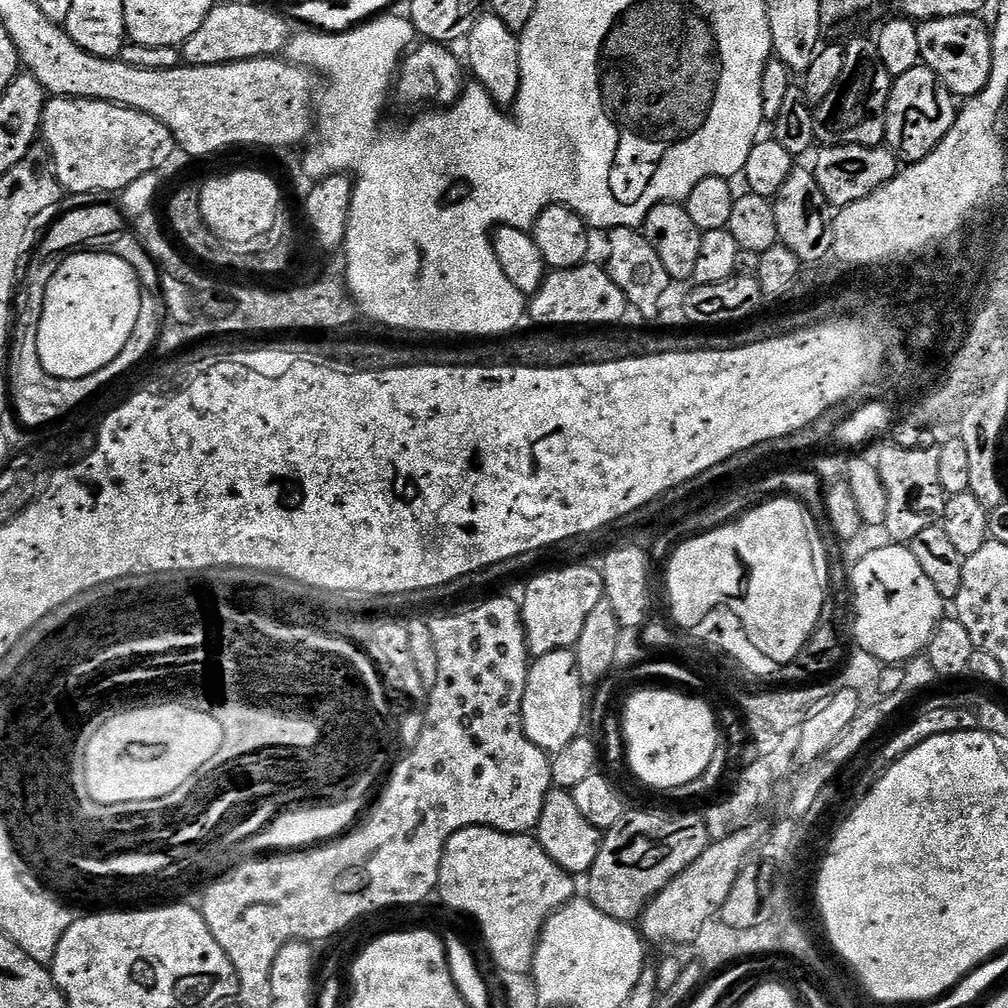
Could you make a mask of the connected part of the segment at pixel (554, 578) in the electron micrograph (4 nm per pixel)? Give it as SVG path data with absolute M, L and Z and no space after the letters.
M572 564L569 568L556 568L534 577L524 588L524 600L519 601L529 657L550 654L554 650L575 649L587 616L602 599L604 578L599 567Z

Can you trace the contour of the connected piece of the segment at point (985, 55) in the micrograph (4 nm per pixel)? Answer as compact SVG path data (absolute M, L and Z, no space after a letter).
M979 15L951 16L923 21L918 27L920 59L956 98L978 95L994 70L992 33Z

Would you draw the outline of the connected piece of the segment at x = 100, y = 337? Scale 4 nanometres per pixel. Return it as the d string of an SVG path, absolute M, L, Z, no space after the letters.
M91 250L77 251L73 255L68 255L64 261L58 266L58 270L54 274L54 278L50 278L48 289L44 295L44 305L40 307L38 313L38 358L42 358L42 366L54 378L62 378L63 380L77 380L78 378L86 378L90 374L94 374L98 370L102 370L106 366L110 366L110 362L114 362L114 358L118 358L118 354L122 354L122 350L126 346L126 342L130 342L130 334L134 334L134 326L138 326L138 310L142 310L142 276L138 271L135 272L126 261L120 256L111 256L108 250Z

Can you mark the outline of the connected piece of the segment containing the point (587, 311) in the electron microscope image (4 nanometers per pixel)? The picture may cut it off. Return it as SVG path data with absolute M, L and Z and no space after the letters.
M585 262L570 270L552 270L545 276L542 286L526 304L526 316L536 326L608 326L619 325L630 305L626 294L618 285L607 267L600 268L593 262Z

